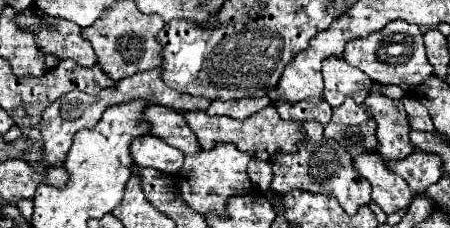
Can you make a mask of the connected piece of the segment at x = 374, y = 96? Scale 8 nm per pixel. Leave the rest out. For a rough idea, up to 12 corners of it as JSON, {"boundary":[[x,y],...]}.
{"boundary":[[372,82],[364,102],[376,128],[378,152],[388,160],[414,152],[402,102]]}

